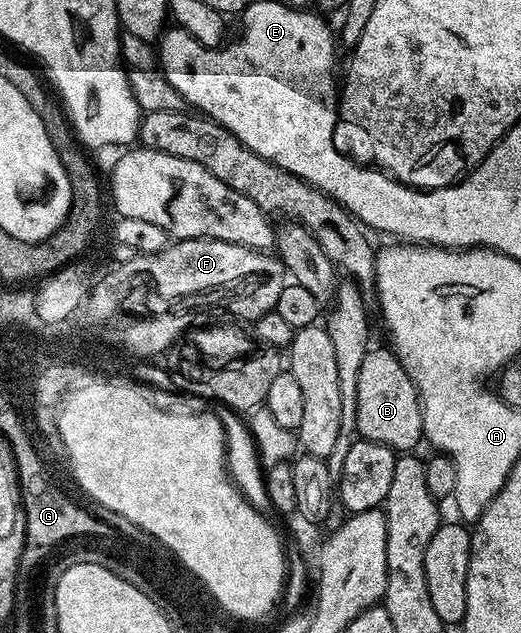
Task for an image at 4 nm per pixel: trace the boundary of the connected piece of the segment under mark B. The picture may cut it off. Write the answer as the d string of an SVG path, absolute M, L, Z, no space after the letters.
M369 349L366 360L362 360L362 369L358 372L356 432L360 438L397 452L415 451L415 446L424 438L424 410L416 385L391 349Z

